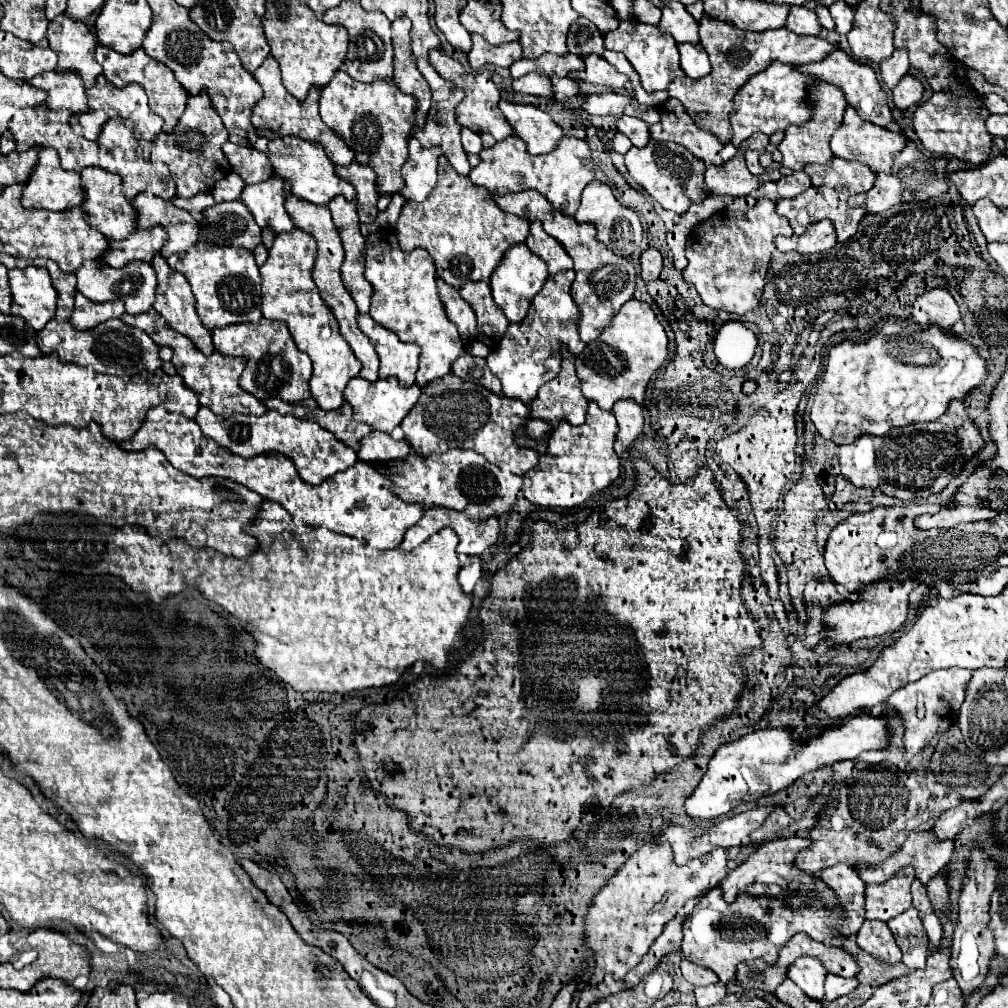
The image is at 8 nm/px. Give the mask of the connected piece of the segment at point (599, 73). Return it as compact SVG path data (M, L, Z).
M587 54L587 56L583 56L583 62L585 62L585 74L583 74L585 82L591 82L591 84L595 82L595 84L611 88L611 90L623 90L625 84L629 82L627 76L617 72L615 66L607 64L607 60L603 60L603 56Z

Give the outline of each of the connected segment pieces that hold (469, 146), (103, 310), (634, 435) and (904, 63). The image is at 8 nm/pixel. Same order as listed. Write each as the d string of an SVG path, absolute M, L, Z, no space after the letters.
M463 128L461 130L461 142L463 142L463 148L467 154L479 154L481 152L481 138L477 132Z
M75 294L75 308L71 314L71 326L75 330L91 330L105 320L119 318L123 312L125 312L125 308L123 308L123 302L119 302L119 300L91 304L91 300L87 300L85 296Z
M619 400L613 406L613 414L619 422L617 452L625 452L643 434L643 406L635 400Z
M895 50L891 58L883 60L883 64L879 64L881 68L881 78L887 84L887 88L895 88L901 78L909 72L909 58L905 50Z

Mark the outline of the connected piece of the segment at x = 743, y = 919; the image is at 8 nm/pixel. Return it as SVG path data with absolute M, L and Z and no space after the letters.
M713 888L699 900L699 904L693 908L693 912L687 916L683 924L683 958L691 960L693 964L707 966L719 976L721 982L731 984L741 962L761 958L767 964L775 964L775 960L779 958L779 950L797 932L805 932L819 942L835 936L837 932L831 930L833 918L835 912L825 912L819 898L813 898L811 906L793 912L781 900L767 896L755 898L749 894L741 894L735 902L727 904L721 898L721 892Z

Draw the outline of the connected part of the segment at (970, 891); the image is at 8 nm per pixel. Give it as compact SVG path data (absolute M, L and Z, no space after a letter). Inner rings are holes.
M973 850L971 852L971 864L969 864L969 872L967 872L967 880L963 884L963 892L961 892L961 898L959 898L959 920L957 920L957 926L955 926L955 934L953 934L953 948L951 948L951 968L953 968L953 974L955 974L955 980L959 982L961 986L961 992L963 992L963 1002L967 1002L967 998L983 986L983 980L987 978L987 972L989 972L989 962L991 962L991 956L993 956L993 932L987 928L987 922L989 922L989 900L991 900L991 892L995 890L995 878L997 878L997 870L995 870L995 864L985 858L983 852L979 850ZM965 930L971 930L977 938L977 944L979 944L979 950L981 950L981 958L979 958L979 964L981 964L981 974L971 980L971 982L965 982L961 980L959 972L957 972L957 956L959 956L959 940L961 940L961 934Z

